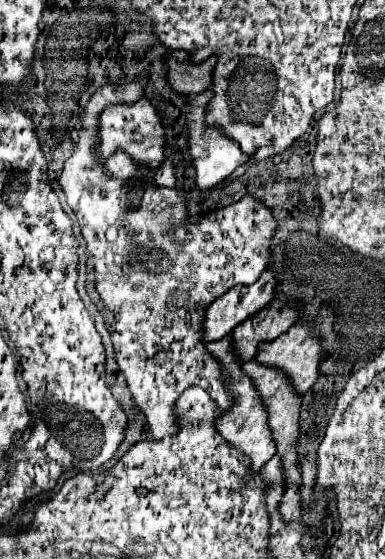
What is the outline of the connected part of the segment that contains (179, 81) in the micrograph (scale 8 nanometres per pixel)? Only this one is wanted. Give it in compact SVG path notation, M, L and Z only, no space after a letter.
M185 50L173 52L173 56L169 54L169 58L165 58L169 68L169 86L179 94L199 94L211 88L217 56L209 56L201 64L193 64L187 60L189 54Z

